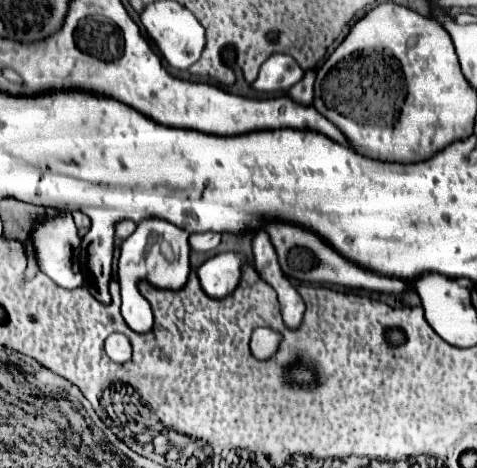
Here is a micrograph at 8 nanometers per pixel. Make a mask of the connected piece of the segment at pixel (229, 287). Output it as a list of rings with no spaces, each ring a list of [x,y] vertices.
[[[234,252],[221,253],[207,260],[197,271],[203,291],[215,299],[227,297],[239,283],[243,263],[245,257]]]

